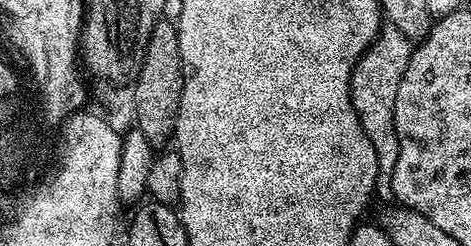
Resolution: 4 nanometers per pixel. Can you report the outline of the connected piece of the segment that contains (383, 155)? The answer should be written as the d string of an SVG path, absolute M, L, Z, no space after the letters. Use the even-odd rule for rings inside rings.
M383 26L377 39L362 54L360 61L354 66L353 73L350 74L350 96L352 105L356 109L356 117L360 119L360 125L368 141L372 141L372 149L376 149L376 161L378 162L376 191L379 196L391 194L390 178L396 169L396 157L398 156L398 138L394 128L396 89L400 89L400 77L408 65L411 50L411 40L404 37L399 27Z

